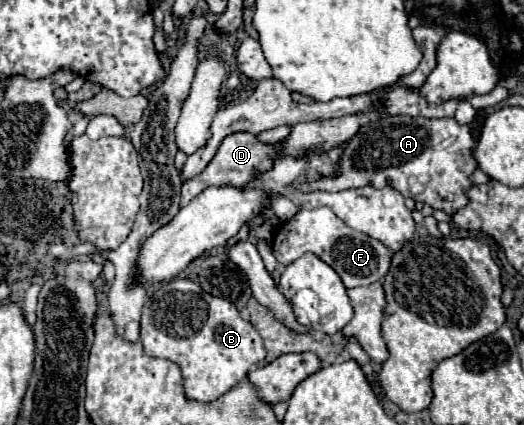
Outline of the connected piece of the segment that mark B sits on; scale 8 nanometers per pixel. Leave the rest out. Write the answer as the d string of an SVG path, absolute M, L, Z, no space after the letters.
M188 279L164 283L150 295L142 309L140 341L150 357L178 363L186 397L200 403L214 401L230 391L246 377L252 365L266 357L262 337L252 323L244 321L230 301L206 293L198 283Z

